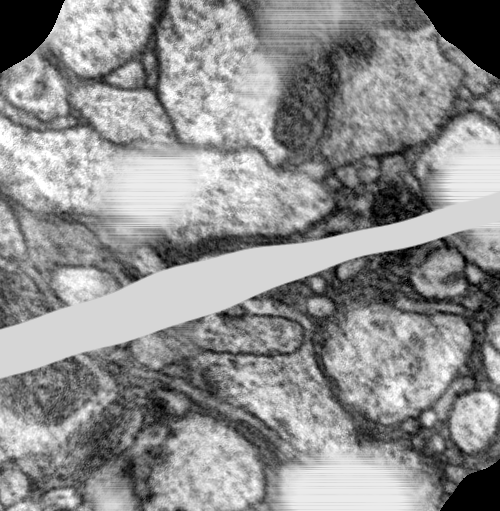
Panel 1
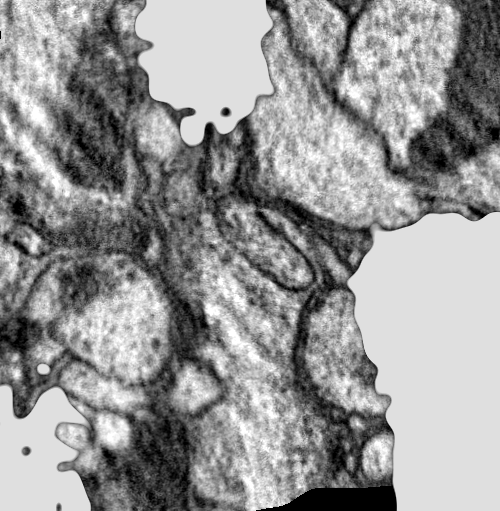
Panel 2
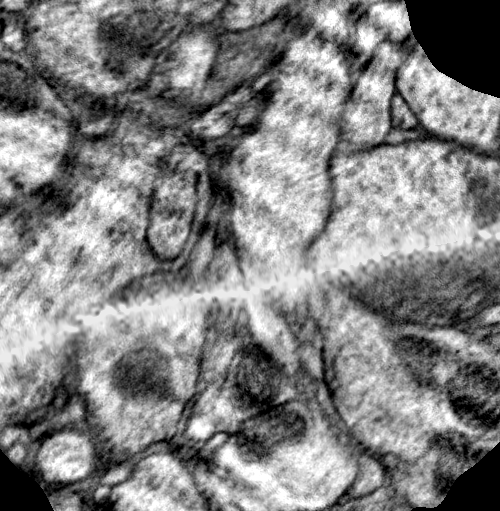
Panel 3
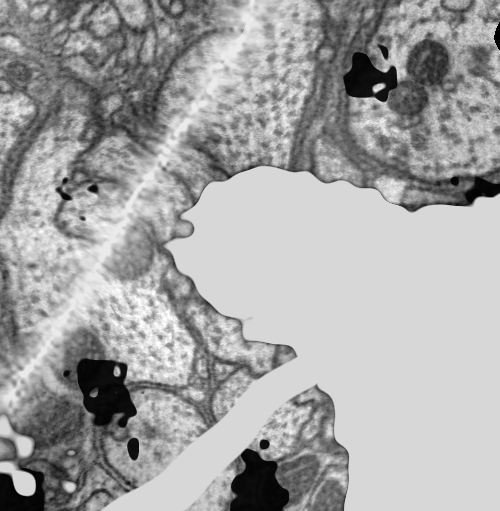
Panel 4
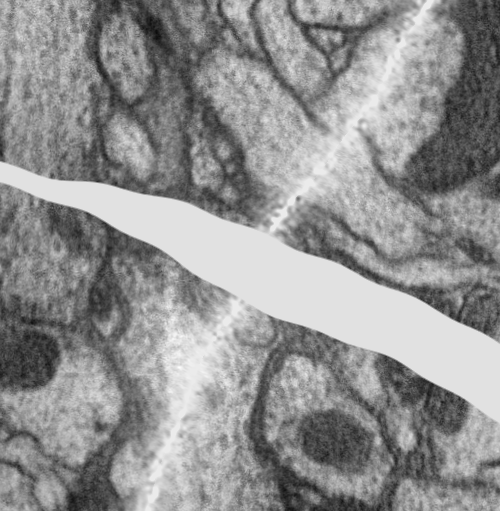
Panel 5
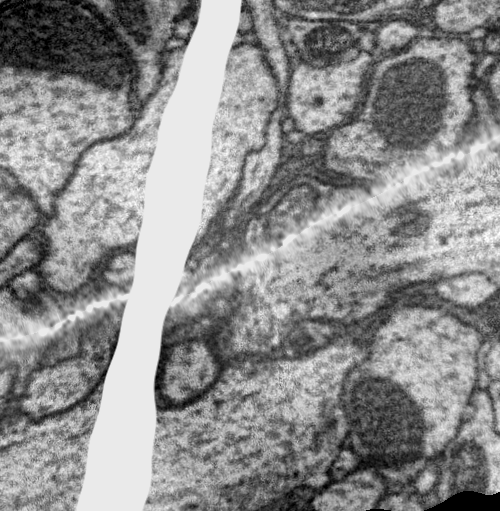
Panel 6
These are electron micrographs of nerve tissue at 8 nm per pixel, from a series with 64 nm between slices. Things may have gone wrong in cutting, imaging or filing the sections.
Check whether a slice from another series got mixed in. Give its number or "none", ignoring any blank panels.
4

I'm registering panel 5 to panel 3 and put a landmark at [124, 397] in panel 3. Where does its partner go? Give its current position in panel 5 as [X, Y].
[334, 461]

